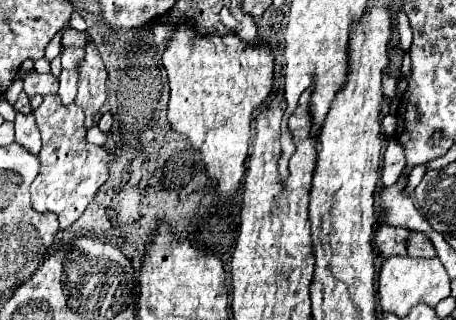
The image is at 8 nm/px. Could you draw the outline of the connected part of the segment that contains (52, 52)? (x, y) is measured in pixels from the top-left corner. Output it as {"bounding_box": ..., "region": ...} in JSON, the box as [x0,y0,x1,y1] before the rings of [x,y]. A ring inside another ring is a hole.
{"bounding_box":[45,26,69,60],"region":[[[65,26],[65,28],[51,40],[51,44],[47,46],[47,50],[45,50],[45,58],[47,58],[47,60],[53,60],[55,56],[59,56],[59,52],[61,52],[61,36],[63,36],[63,32],[65,32],[67,28],[69,28],[69,26]]]}

